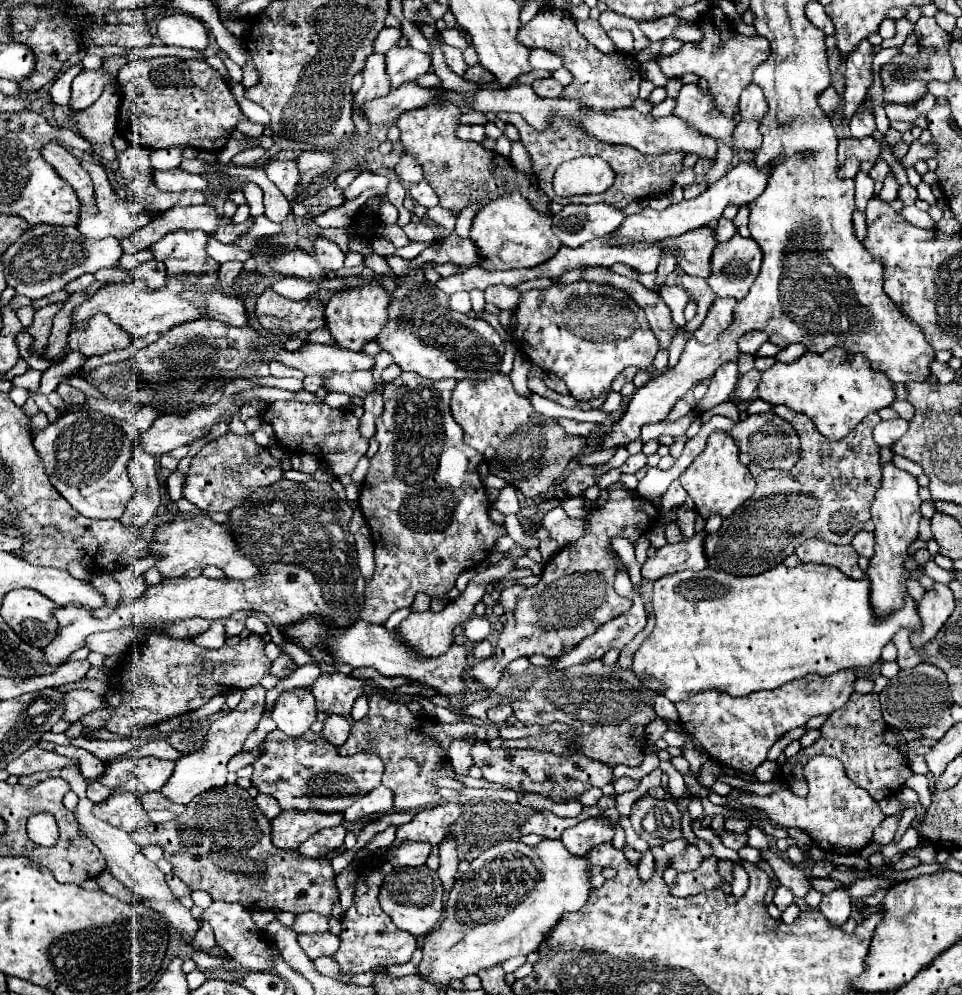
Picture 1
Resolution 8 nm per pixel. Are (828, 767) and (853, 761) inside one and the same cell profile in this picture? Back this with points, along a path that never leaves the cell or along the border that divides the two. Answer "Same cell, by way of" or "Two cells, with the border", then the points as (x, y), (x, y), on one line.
Two cells, with the border (809, 787), (808, 781), (805, 779), (804, 766), (810, 758), (826, 755), (838, 758), (844, 765), (848, 778), (862, 788)

